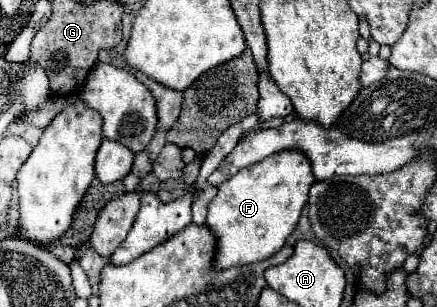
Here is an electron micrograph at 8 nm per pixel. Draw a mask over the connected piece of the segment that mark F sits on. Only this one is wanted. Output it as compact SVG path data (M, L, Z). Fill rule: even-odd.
M299 151L273 153L271 157L249 165L235 173L235 177L223 181L207 211L207 225L219 243L215 265L219 269L229 269L235 265L263 261L277 253L293 233L313 183L315 177L311 173L311 163Z

